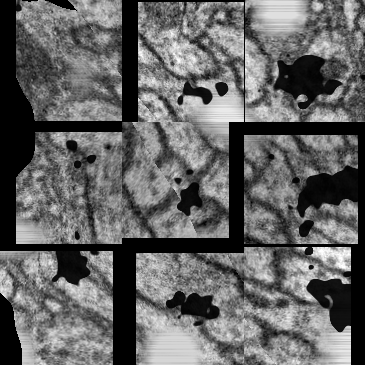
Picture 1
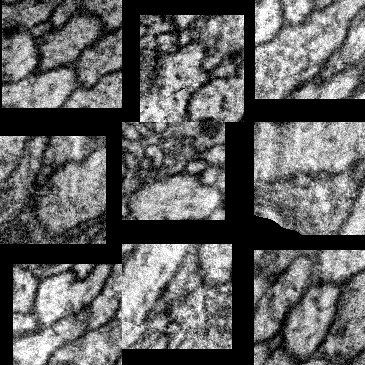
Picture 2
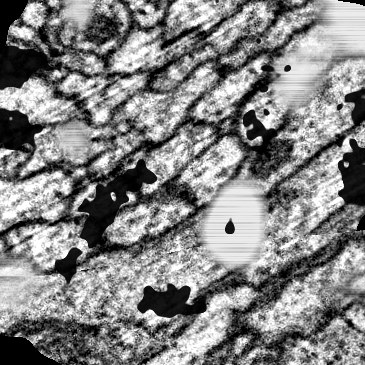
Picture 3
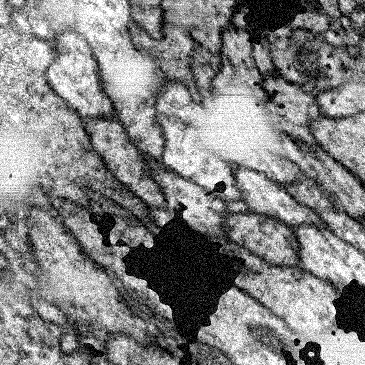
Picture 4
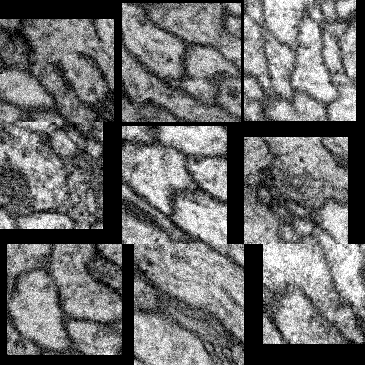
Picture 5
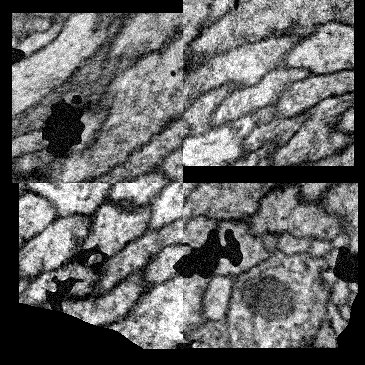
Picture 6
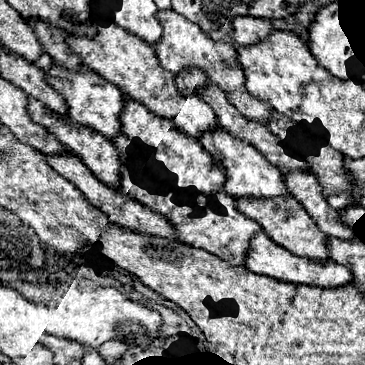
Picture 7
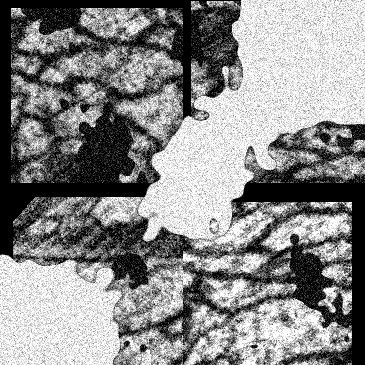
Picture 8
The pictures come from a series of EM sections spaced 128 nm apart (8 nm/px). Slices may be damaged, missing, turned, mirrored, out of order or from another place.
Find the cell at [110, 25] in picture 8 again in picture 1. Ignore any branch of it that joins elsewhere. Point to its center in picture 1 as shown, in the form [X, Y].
[222, 179]

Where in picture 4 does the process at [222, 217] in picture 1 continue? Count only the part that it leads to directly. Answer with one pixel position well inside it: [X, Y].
[196, 207]

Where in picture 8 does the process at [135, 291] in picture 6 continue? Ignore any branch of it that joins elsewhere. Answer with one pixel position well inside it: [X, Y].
[226, 294]

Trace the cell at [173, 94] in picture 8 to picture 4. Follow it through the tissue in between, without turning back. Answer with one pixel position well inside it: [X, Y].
[238, 75]

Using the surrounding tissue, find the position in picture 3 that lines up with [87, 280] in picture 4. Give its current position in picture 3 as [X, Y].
[266, 306]

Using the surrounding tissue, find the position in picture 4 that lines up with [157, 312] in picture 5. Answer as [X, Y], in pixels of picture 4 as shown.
[128, 324]

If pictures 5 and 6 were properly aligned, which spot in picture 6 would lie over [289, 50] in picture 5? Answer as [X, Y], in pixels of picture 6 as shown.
[291, 206]

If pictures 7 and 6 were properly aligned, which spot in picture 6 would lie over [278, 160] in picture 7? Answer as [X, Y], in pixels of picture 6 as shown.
[129, 251]

